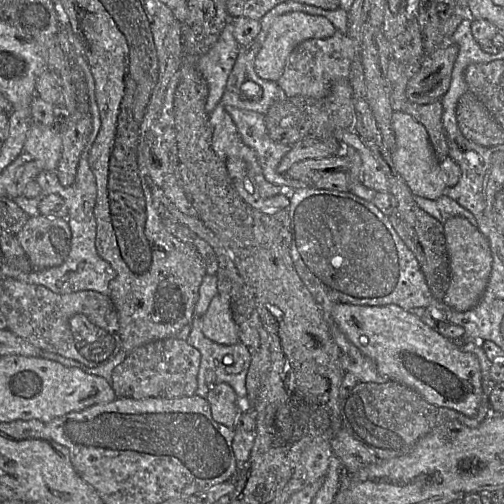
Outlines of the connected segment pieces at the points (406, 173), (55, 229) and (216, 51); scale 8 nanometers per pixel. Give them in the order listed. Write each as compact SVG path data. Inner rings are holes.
M394 112L392 128L396 137L396 148L391 153L392 161L412 195L429 200L436 200L441 197L447 189L445 174L434 153L425 127L407 113Z
M41 214L29 217L16 237L35 271L62 265L71 248L71 230L66 218Z
M230 20L216 44L197 62L197 69L209 88L206 111L211 113L220 104L228 76L236 62L240 45L237 43Z

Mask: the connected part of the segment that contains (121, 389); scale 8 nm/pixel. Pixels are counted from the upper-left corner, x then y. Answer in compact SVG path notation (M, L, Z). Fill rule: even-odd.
M173 337L140 346L126 356L112 372L112 388L119 397L179 398L195 394L200 352L187 341Z

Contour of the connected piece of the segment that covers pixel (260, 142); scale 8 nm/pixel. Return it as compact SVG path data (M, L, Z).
M226 106L225 109L235 123L242 142L256 153L267 181L285 188L307 186L308 183L278 172L277 167L291 146L276 143L269 137L263 114L233 106Z

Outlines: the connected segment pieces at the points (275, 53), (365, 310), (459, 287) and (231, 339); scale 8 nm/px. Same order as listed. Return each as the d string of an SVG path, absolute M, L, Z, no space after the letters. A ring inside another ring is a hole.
M290 12L277 17L256 56L256 73L264 80L277 82L282 76L287 59L295 47L308 39L330 38L336 31L335 26L323 16L310 15L304 12Z
M336 303L332 317L338 328L365 356L372 359L378 372L417 391L428 403L458 411L468 417L474 417L483 397L482 374L478 358L470 352L464 352L453 341L442 336L420 318L396 305L362 306L348 303Z
M461 216L449 218L444 223L444 236L449 259L450 282L443 303L457 312L476 306L487 286L492 268L492 254L487 238Z
M219 294L211 299L202 316L201 330L207 338L218 344L233 345L240 342L229 303Z

